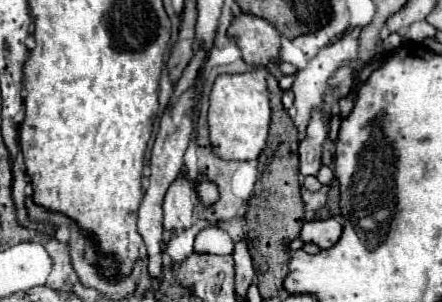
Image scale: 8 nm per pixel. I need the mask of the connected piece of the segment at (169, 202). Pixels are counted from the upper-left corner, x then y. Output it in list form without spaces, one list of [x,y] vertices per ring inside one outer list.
[[[176,178],[164,196],[164,230],[178,232],[192,226],[194,214],[192,188],[188,188],[188,178]]]

